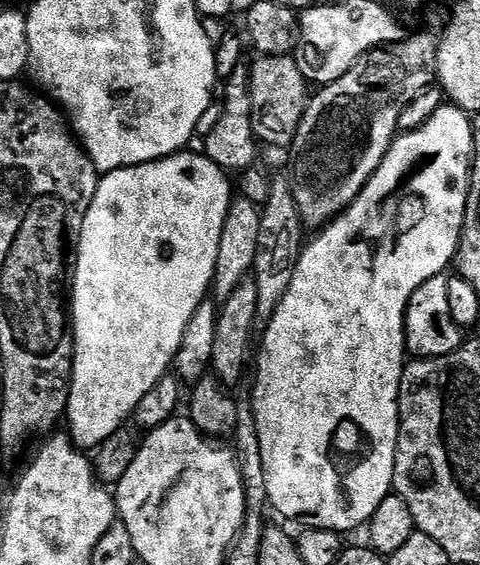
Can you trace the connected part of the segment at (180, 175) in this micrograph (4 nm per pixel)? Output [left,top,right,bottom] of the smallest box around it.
[65,150,228,450]

